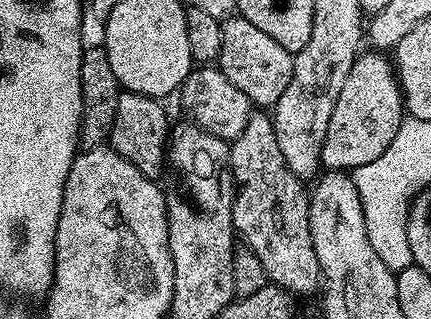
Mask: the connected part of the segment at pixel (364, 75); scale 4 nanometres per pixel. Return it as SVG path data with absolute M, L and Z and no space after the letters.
M365 51L351 67L351 75L343 83L343 91L339 91L339 99L335 99L335 111L331 111L331 123L327 123L327 139L323 143L321 164L329 171L352 171L363 167L363 163L371 163L371 159L379 159L383 151L395 139L395 131L399 131L406 116L405 102L401 100L401 82L397 79L395 65L389 61L384 52Z

